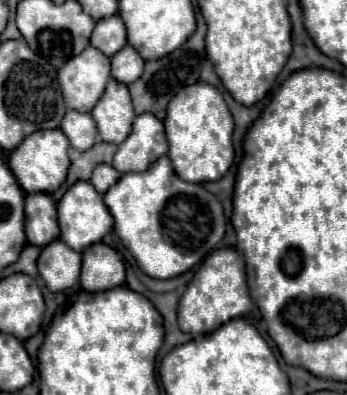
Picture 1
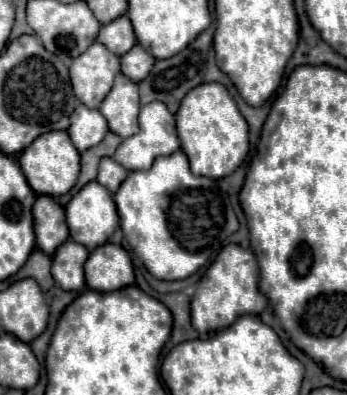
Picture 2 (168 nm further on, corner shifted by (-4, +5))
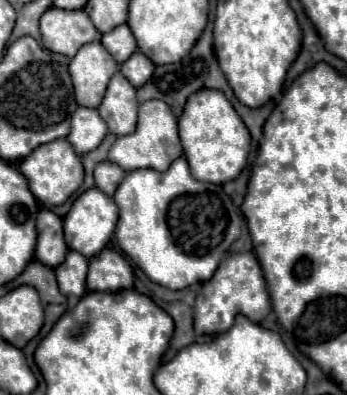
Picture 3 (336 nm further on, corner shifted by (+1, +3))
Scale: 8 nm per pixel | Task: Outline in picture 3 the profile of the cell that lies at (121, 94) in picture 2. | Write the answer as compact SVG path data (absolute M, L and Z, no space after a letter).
M115 73L109 81L103 103L99 105L99 115L105 119L107 127L115 135L129 135L137 125L137 97L135 87L121 75Z

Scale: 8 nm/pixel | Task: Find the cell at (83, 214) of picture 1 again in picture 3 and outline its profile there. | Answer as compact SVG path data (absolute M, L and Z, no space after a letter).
M95 187L87 189L85 193L81 193L75 199L71 211L63 219L67 247L75 249L75 251L81 251L81 255L85 255L85 257L97 255L97 251L101 251L111 241L111 235L115 231L117 219L119 219L119 211L117 211L115 201L109 195L105 195L103 191L95 189Z

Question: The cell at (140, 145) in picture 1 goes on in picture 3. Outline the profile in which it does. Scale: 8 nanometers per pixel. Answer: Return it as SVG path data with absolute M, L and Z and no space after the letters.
M151 99L139 105L137 131L125 137L117 137L117 141L109 151L109 161L117 163L125 171L135 171L145 167L151 167L155 171L167 171L169 163L173 163L173 159L179 159L181 155L183 149L177 135L177 117L173 115L167 103L161 103L159 99Z

